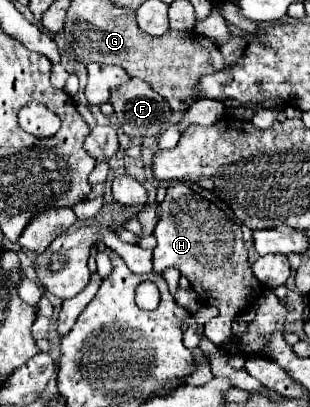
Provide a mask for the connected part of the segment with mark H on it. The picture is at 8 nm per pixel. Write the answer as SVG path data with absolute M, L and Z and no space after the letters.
M180 183L170 185L166 199L158 205L154 237L158 241L154 249L154 271L162 273L166 267L180 269L180 273L190 279L190 287L200 297L202 305L214 305L220 311L216 321L204 325L204 335L216 345L228 343L232 339L230 327L234 317L246 311L262 293L262 285L258 285L248 263L240 225L236 225L214 203Z

